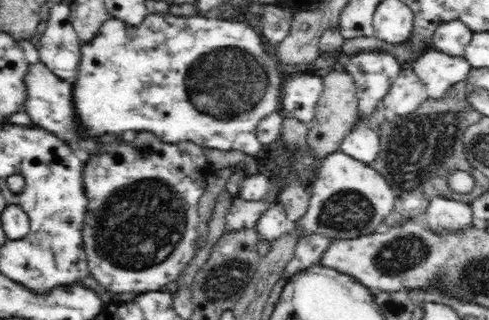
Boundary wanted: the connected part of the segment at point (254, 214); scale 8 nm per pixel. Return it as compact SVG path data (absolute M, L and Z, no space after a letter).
M234 196L232 204L226 214L225 231L238 229L254 229L262 214L273 206L268 200L250 201Z

